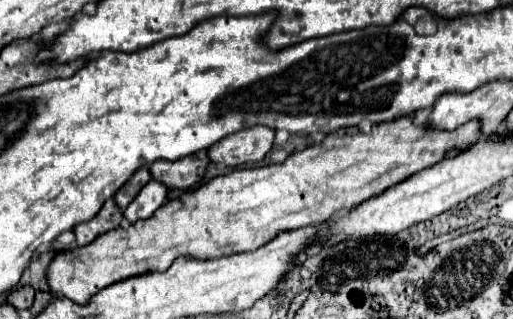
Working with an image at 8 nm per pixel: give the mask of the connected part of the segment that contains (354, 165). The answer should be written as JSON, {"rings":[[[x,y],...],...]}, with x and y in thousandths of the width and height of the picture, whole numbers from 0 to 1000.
{"rings":[[[780,367],[772,379],[725,392],[721,417],[694,423],[639,423],[628,455],[604,455],[589,473],[573,473],[546,517],[515,517],[515,524],[483,524],[456,530],[444,549],[417,555],[402,580],[370,592],[343,624],[320,636],[292,687],[265,693],[250,718],[218,718],[203,737],[187,743],[168,774],[113,787],[94,831],[90,881],[97,912],[109,931],[133,931],[144,950],[168,950],[187,912],[199,900],[226,887],[234,875],[250,875],[250,862],[277,862],[281,850],[320,850],[327,843],[343,806],[374,799],[374,806],[429,806],[452,799],[464,787],[495,787],[499,774],[530,755],[546,724],[565,724],[600,705],[624,705],[647,687],[655,668],[686,661],[706,630],[741,611],[749,592],[780,574],[795,549],[823,536],[827,524],[846,517],[865,492],[865,473],[881,461],[908,467],[928,442],[943,436],[936,423],[936,386],[908,386],[889,411],[834,411],[827,392],[807,392],[803,367]]]}

